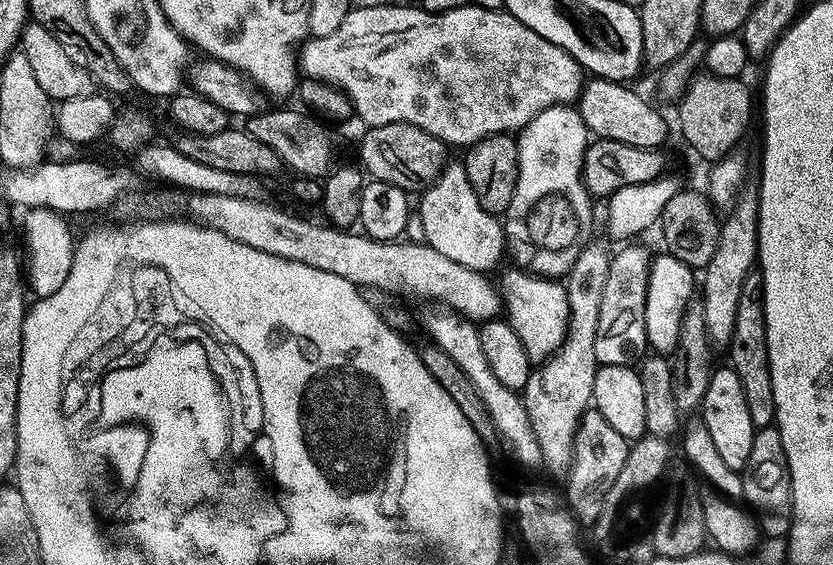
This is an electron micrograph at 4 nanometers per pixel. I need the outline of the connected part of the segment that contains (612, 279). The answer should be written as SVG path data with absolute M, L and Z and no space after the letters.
M628 242L617 247L620 249L611 253L608 262L606 286L602 286L602 306L598 310L598 334L594 338L597 365L635 365L645 355L648 348L646 286L648 285L650 252L636 243L640 242Z

